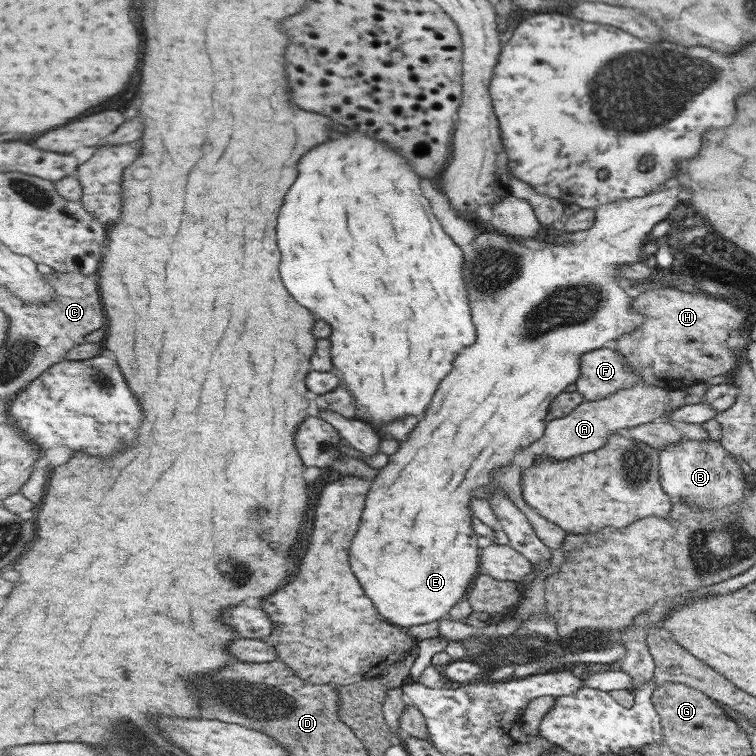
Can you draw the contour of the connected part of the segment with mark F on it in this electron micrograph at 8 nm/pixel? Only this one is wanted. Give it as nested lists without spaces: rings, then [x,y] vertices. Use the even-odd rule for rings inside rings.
[[[603,347],[583,353],[578,362],[581,368],[575,390],[585,401],[605,398],[618,390],[641,384],[641,378],[615,350]]]

